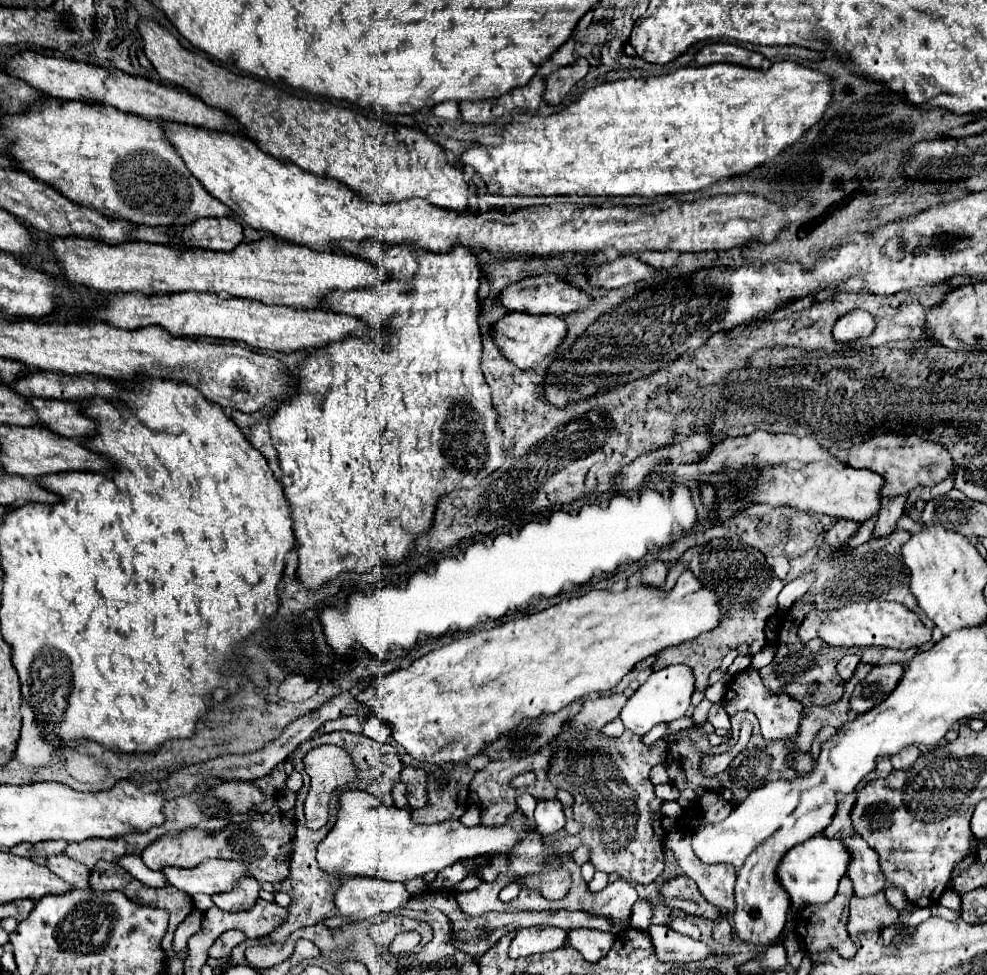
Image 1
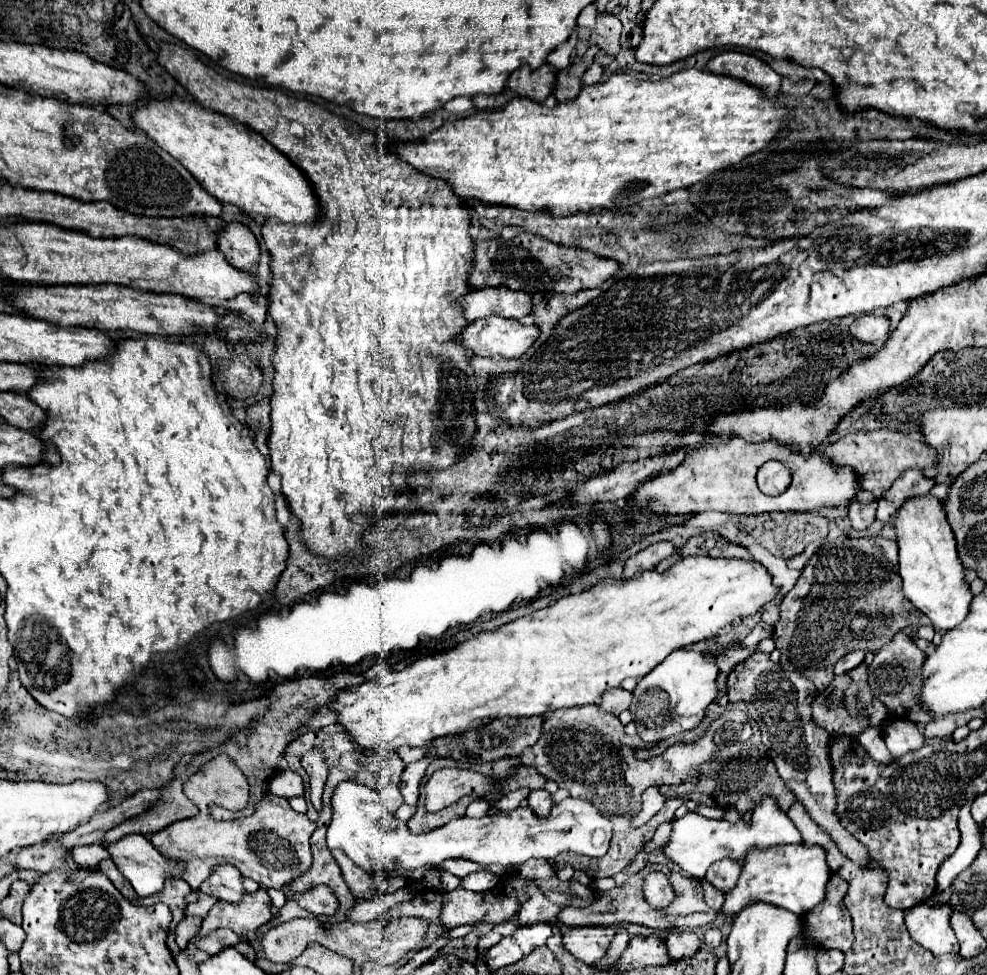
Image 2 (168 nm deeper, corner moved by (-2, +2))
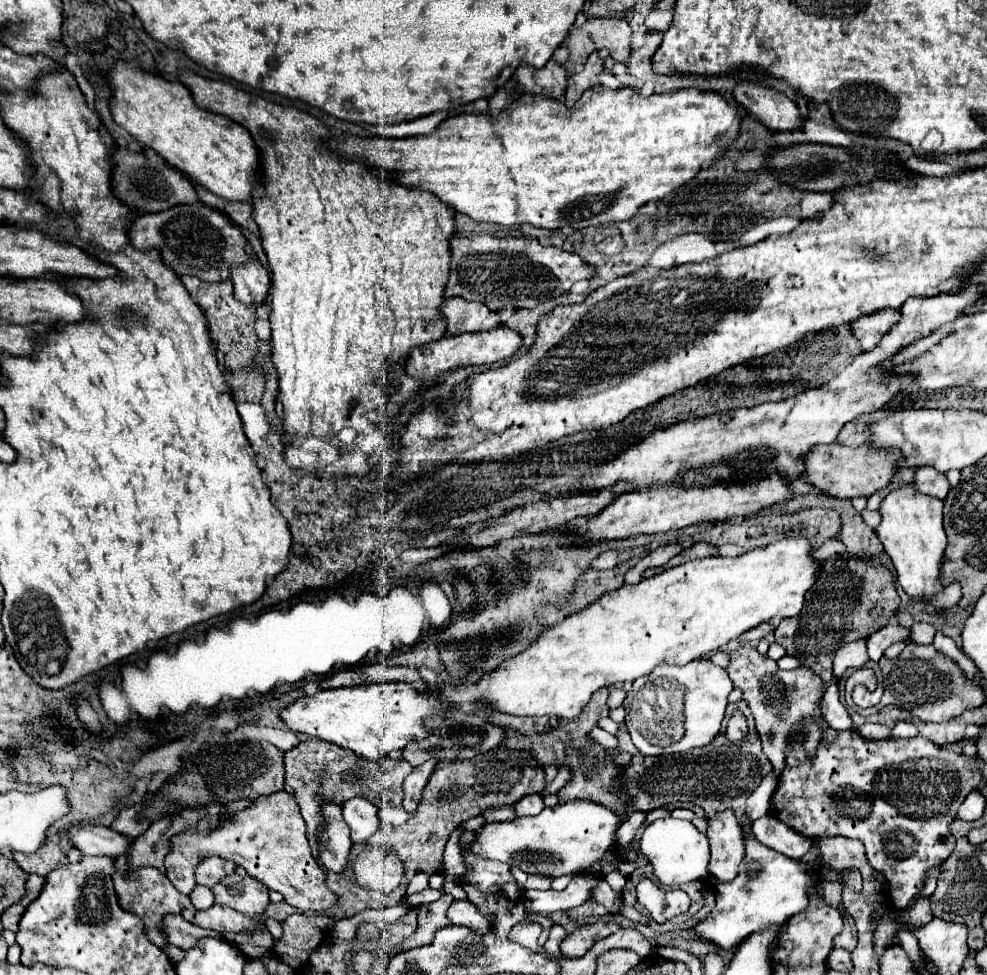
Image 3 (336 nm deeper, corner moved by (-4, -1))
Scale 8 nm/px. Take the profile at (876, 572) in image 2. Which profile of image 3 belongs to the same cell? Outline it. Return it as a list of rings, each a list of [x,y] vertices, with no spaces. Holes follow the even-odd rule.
[[[856,556],[826,558],[820,564],[820,570],[818,570],[814,586],[806,592],[806,602],[804,602],[802,612],[792,616],[792,618],[784,618],[780,622],[780,626],[776,628],[776,632],[774,632],[774,638],[776,638],[778,644],[782,644],[786,648],[786,652],[790,656],[798,658],[802,662],[802,666],[806,666],[812,672],[816,672],[822,678],[822,682],[828,684],[828,682],[832,682],[832,668],[828,668],[828,656],[834,654],[836,650],[840,650],[844,644],[850,644],[850,642],[856,642],[856,640],[866,640],[876,630],[886,626],[886,622],[876,622],[874,620],[870,602],[894,602],[894,616],[900,614],[902,600],[900,600],[900,596],[898,596],[898,592],[894,588],[892,572],[886,566],[882,566],[882,564],[872,564],[872,560],[864,560],[864,558],[856,558]],[[828,602],[834,602],[836,606],[828,610]]]

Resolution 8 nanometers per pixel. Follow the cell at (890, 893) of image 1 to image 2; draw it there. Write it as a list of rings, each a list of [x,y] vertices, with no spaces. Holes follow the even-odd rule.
[[[922,903],[904,911],[906,929],[910,937],[922,947],[930,949],[934,955],[958,953],[958,939],[950,925],[952,909],[950,905],[930,907]]]

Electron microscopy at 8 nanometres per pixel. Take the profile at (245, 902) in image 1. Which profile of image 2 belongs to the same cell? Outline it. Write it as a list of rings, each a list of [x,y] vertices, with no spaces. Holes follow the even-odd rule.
[[[216,865],[210,877],[200,887],[202,893],[212,895],[216,899],[224,901],[240,901],[244,887],[242,887],[242,875],[234,865]]]

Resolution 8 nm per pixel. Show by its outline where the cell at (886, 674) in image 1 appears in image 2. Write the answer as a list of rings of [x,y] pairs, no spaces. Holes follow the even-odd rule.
[[[902,631],[892,637],[890,643],[886,643],[882,649],[874,653],[874,661],[868,667],[868,683],[872,687],[872,693],[898,717],[904,717],[912,723],[928,723],[932,717],[930,713],[922,709],[920,705],[920,691],[922,691],[922,665],[926,661],[926,653],[922,653],[912,639]]]

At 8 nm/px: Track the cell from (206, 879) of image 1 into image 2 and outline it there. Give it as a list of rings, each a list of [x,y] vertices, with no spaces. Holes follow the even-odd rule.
[[[128,835],[128,837],[122,837],[122,841],[116,841],[116,843],[110,843],[110,845],[102,843],[102,847],[110,853],[110,857],[112,857],[114,865],[118,867],[118,871],[132,883],[134,891],[140,897],[154,895],[154,893],[162,891],[162,885],[164,885],[166,879],[180,877],[182,871],[184,871],[182,865],[170,863],[158,849],[154,849],[154,845],[144,835]]]

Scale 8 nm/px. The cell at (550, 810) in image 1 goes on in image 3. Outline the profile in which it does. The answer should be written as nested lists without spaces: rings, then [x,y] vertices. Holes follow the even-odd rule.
[[[528,794],[520,802],[516,802],[516,814],[518,816],[536,816],[544,810],[544,800],[540,794]]]

